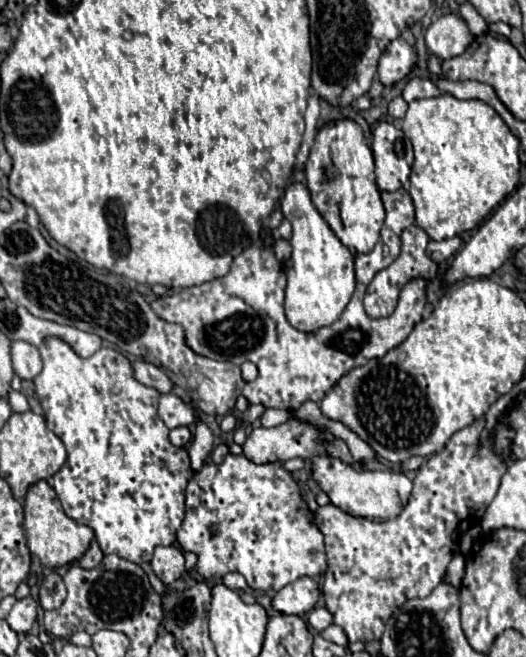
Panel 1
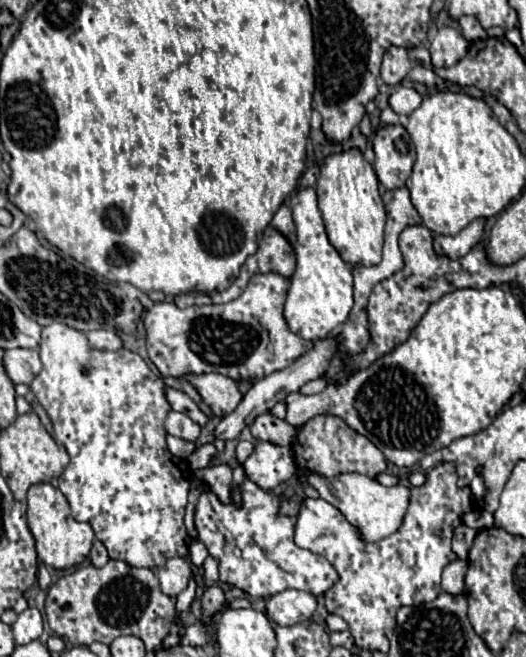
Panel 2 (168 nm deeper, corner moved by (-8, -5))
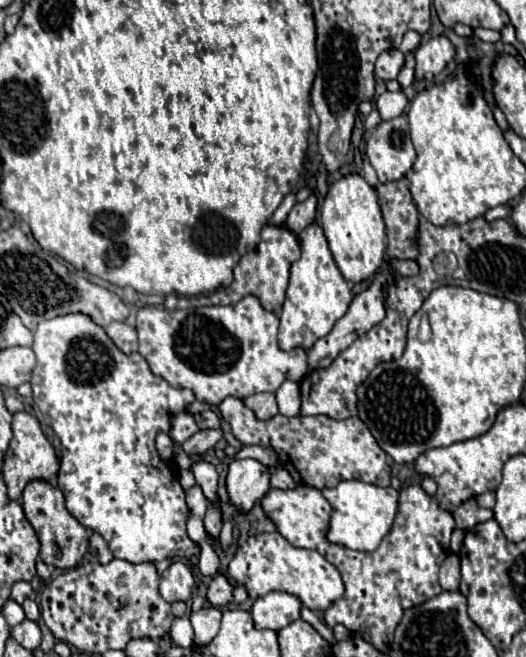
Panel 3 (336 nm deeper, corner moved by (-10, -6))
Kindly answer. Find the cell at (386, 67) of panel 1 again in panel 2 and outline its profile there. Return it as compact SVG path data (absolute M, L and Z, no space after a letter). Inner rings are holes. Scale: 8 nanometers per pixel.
M390 47L382 59L382 69L380 69L380 77L384 79L386 85L398 85L408 71L412 69L408 51L402 47Z

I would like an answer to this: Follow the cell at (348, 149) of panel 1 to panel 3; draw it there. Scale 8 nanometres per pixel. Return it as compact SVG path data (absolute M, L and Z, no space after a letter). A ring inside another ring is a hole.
M360 174L342 176L330 186L320 208L320 224L328 238L330 252L348 282L372 278L380 270L386 248L386 226L376 190Z

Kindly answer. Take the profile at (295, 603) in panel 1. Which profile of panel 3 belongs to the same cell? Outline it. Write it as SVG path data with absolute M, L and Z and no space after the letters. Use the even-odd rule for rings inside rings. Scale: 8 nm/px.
M270 592L258 598L252 606L252 618L258 628L282 630L300 618L302 602L288 592Z

